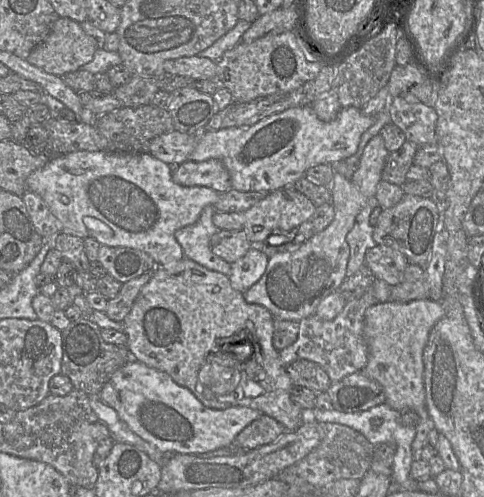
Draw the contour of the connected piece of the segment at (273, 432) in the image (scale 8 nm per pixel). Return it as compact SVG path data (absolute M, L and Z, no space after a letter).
M262 414L246 426L235 439L240 450L253 450L276 441L285 432L285 428L274 418Z

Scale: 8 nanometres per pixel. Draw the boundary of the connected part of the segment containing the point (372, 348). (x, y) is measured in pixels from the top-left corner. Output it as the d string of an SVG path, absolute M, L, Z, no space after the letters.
M430 299L406 303L376 303L370 306L364 315L363 335L367 345L368 360L360 372L382 387L385 404L399 413L413 411L418 415L419 422L412 443L412 453L415 458L419 456L433 428L426 407L423 351L432 328L443 316L442 304Z

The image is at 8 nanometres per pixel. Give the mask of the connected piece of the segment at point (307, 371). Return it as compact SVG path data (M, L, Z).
M297 360L286 367L295 387L309 388L316 393L327 392L332 382L324 369L309 360Z

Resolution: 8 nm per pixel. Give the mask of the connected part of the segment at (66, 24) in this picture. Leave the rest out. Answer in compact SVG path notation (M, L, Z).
M59 17L47 37L31 51L26 60L49 74L63 76L89 63L96 50L95 40L84 32L80 23Z

